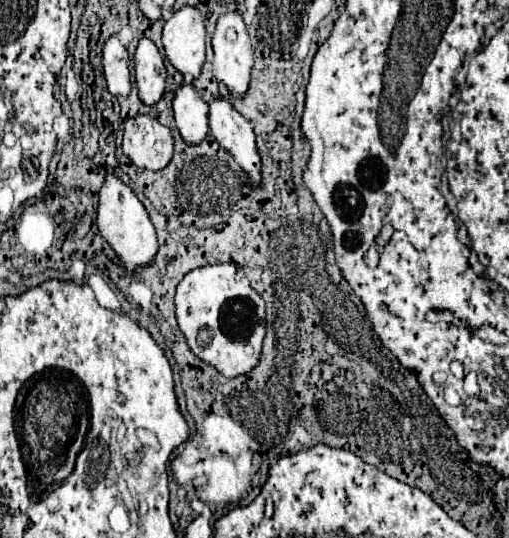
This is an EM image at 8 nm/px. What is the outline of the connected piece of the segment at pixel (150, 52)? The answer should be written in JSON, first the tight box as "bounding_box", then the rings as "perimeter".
{"bounding_box":[133,38,167,106],"perimeter":[[[143,38],[139,42],[133,62],[135,62],[135,82],[139,88],[139,98],[145,106],[155,106],[163,96],[167,72],[153,40]]]}

